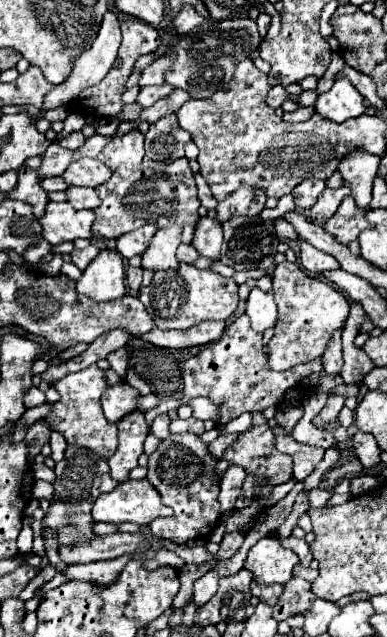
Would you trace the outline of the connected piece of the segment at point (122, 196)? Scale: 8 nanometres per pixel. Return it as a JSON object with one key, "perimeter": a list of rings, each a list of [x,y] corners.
{"perimeter":[[[131,129],[129,133],[111,139],[97,159],[105,163],[113,175],[107,183],[95,189],[101,205],[95,209],[97,219],[93,223],[93,235],[117,239],[139,229],[143,223],[153,223],[157,229],[163,229],[169,223],[179,225],[181,221],[183,243],[191,243],[193,229],[199,219],[197,209],[201,203],[197,199],[195,177],[185,157],[173,163],[157,163],[147,159],[143,153],[143,133],[139,129]]]}

